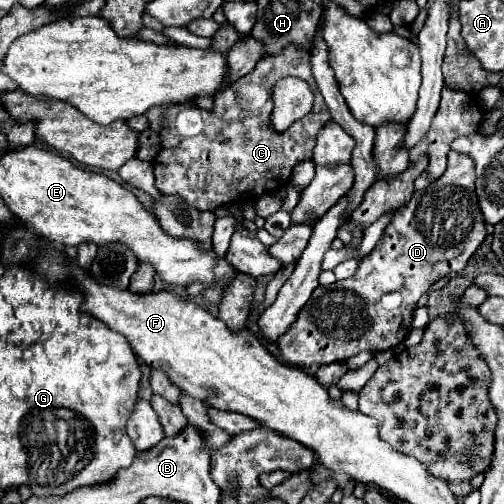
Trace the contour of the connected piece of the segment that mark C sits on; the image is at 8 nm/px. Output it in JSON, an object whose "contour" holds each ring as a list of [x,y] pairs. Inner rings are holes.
{"contour":[[[292,47],[292,51],[284,51],[284,55],[262,57],[250,73],[230,84],[226,91],[217,93],[212,112],[202,110],[201,114],[208,116],[207,123],[213,116],[218,116],[218,125],[204,125],[200,135],[182,137],[174,125],[176,113],[178,105],[154,105],[146,113],[148,129],[156,131],[162,141],[162,151],[154,159],[156,187],[164,195],[178,195],[184,203],[204,211],[214,211],[216,207],[234,201],[258,199],[266,193],[274,195],[284,189],[288,185],[292,167],[300,161],[312,159],[316,135],[324,123],[330,121],[328,107],[310,73],[310,55],[296,51],[296,47]],[[292,65],[300,65],[298,79],[304,79],[310,85],[314,93],[314,107],[286,131],[278,133],[270,125],[270,113],[258,113],[258,109],[269,101],[272,86],[280,77],[294,77]]]}

